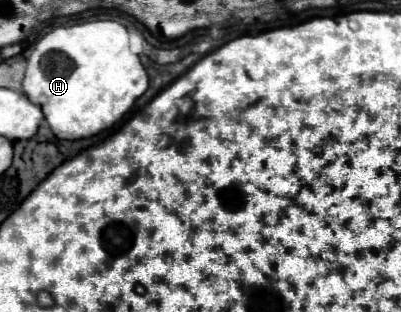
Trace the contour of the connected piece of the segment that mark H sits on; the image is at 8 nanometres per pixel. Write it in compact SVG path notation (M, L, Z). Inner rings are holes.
M92 20L59 26L45 34L27 60L23 92L43 108L45 120L59 140L97 136L117 124L149 86L149 76L131 52L129 32L115 20Z

